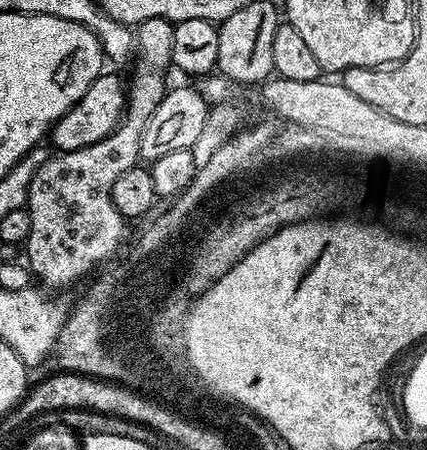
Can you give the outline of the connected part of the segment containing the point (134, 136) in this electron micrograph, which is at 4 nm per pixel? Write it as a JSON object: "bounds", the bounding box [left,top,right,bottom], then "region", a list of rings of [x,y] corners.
{"bounds":[23,19,175,289],"region":[[[147,19],[147,23],[136,26],[133,78],[128,78],[127,81],[125,116],[122,117],[117,129],[111,135],[107,135],[107,139],[99,139],[99,143],[91,143],[91,147],[49,156],[47,161],[35,171],[30,183],[27,204],[31,215],[31,235],[25,241],[23,253],[25,257],[29,256],[27,264],[32,276],[36,280],[38,277],[42,281],[40,282],[42,286],[50,285],[53,289],[61,289],[64,285],[73,285],[76,281],[83,280],[88,273],[96,274],[105,265],[104,261],[111,260],[120,251],[121,240],[126,240],[127,221],[121,216],[111,199],[111,187],[114,186],[115,179],[123,175],[123,171],[127,171],[141,161],[143,129],[147,127],[151,115],[155,115],[155,107],[159,107],[167,92],[165,68],[170,68],[173,60],[171,55],[175,40],[173,26],[174,22],[167,19]]]}

